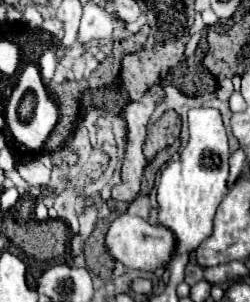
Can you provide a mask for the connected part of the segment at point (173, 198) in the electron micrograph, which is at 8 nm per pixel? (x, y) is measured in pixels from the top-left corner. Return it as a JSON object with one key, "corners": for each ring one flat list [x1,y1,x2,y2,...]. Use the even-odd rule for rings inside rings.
{"corners":[[206,107,190,109,188,125,190,125,190,141,176,159,166,163,166,167,160,173,156,191,158,199,156,225,172,229,176,237,176,253,172,253,172,259,194,251,202,241,206,241,212,235,214,213,228,191,226,179,228,179,230,151,220,111],[206,149,208,149,208,165,204,163]]}

